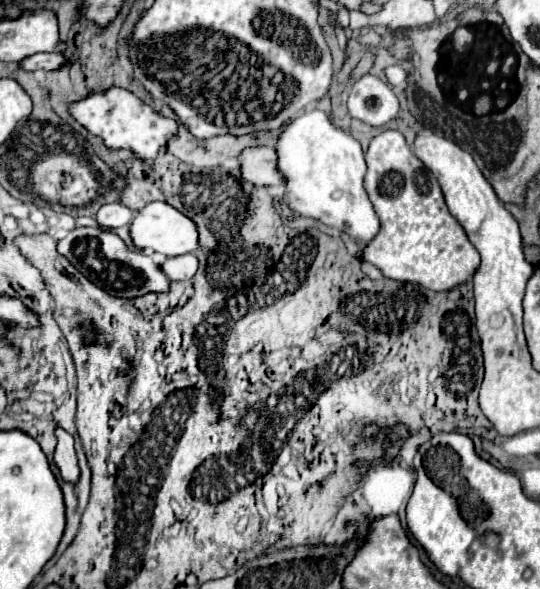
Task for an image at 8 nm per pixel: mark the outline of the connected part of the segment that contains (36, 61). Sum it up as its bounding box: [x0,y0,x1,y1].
[20,53,70,71]

